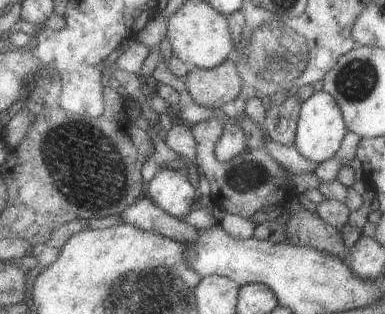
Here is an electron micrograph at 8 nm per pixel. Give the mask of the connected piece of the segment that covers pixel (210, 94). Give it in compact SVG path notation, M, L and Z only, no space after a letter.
M235 61L221 62L217 68L194 67L184 79L193 102L203 107L220 109L237 100L245 83Z

